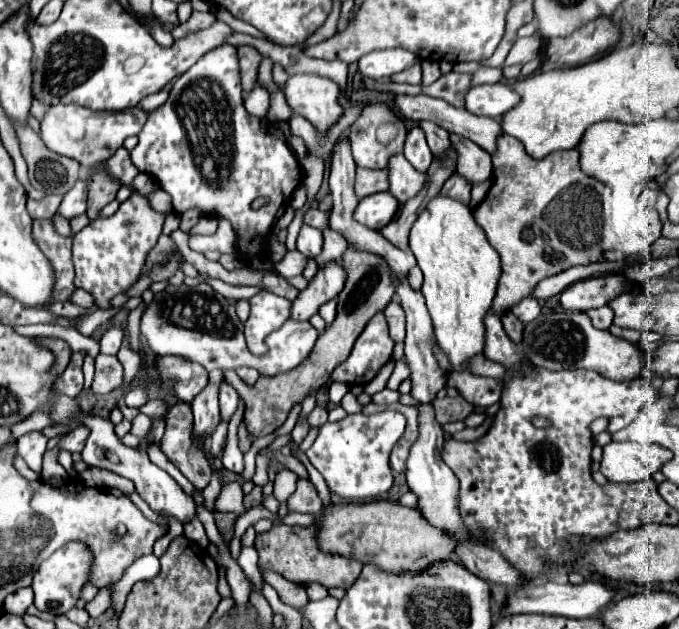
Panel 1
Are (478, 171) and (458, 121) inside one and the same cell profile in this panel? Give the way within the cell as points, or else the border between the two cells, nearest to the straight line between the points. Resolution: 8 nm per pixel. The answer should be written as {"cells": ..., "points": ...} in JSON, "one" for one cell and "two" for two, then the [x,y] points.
{"cells":"two","points":[[449,133],[456,133],[458,136],[473,140],[491,155]]}

